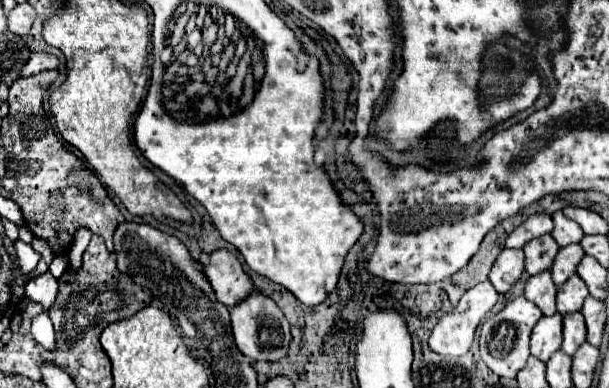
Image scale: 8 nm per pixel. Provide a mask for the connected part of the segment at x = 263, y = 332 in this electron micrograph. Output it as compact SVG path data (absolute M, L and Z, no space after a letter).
M254 292L252 296L248 296L244 300L244 304L238 304L230 310L232 316L232 332L234 332L234 340L238 350L260 362L278 362L288 354L288 344L290 344L290 324L286 320L286 316L282 314L282 310L264 294Z

